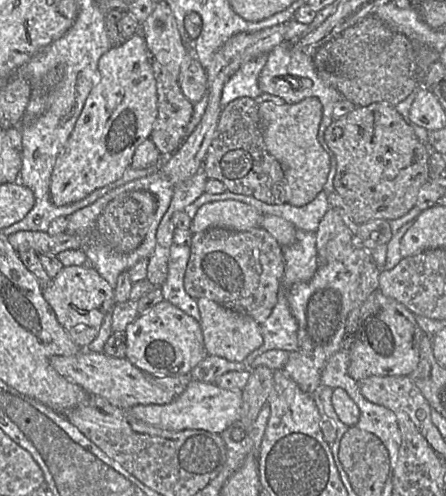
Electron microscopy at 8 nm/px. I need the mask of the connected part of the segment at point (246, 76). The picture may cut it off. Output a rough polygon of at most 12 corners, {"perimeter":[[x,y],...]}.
{"perimeter":[[268,54],[245,63],[225,83],[221,106],[262,94],[258,78]]}

